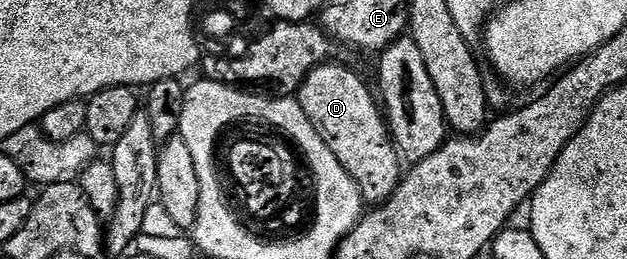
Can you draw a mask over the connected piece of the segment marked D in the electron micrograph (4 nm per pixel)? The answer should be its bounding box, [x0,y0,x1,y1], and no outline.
[297,65,401,205]

